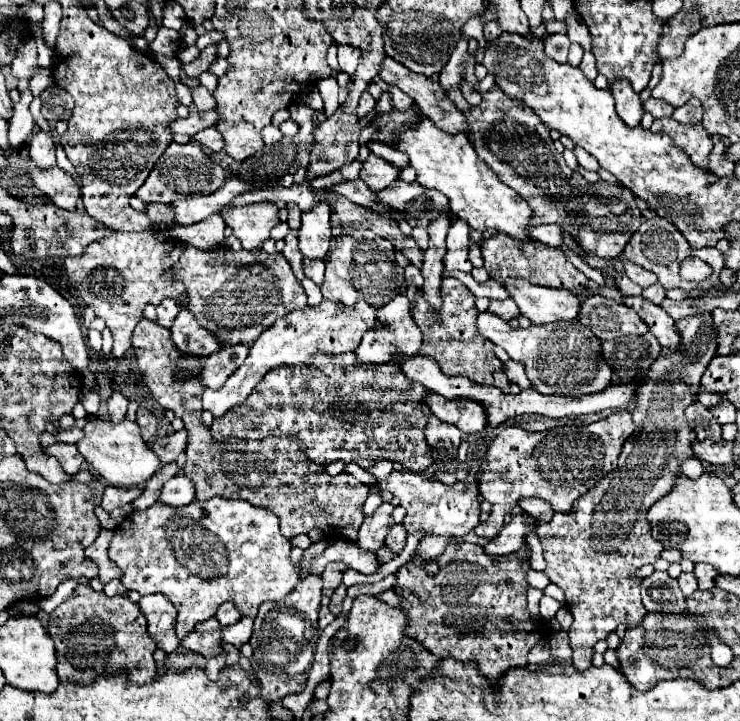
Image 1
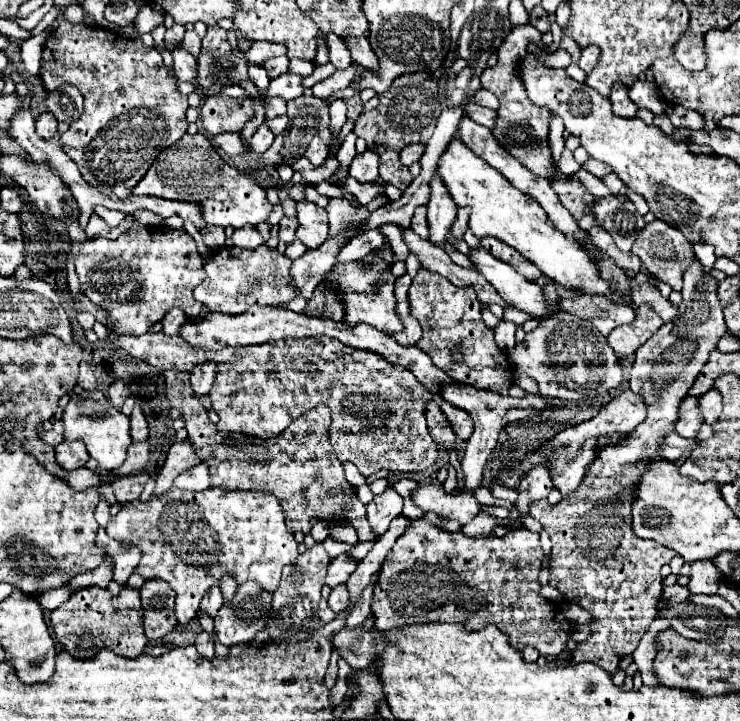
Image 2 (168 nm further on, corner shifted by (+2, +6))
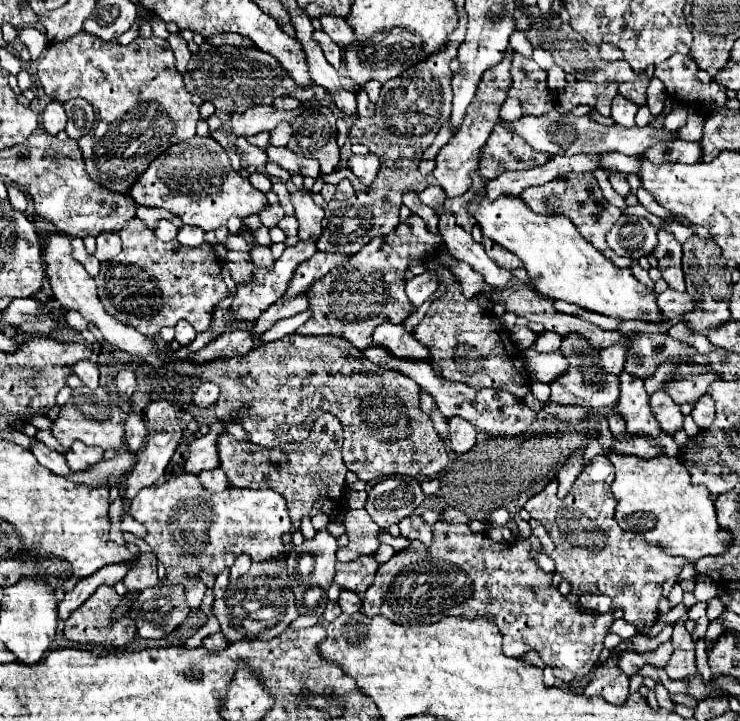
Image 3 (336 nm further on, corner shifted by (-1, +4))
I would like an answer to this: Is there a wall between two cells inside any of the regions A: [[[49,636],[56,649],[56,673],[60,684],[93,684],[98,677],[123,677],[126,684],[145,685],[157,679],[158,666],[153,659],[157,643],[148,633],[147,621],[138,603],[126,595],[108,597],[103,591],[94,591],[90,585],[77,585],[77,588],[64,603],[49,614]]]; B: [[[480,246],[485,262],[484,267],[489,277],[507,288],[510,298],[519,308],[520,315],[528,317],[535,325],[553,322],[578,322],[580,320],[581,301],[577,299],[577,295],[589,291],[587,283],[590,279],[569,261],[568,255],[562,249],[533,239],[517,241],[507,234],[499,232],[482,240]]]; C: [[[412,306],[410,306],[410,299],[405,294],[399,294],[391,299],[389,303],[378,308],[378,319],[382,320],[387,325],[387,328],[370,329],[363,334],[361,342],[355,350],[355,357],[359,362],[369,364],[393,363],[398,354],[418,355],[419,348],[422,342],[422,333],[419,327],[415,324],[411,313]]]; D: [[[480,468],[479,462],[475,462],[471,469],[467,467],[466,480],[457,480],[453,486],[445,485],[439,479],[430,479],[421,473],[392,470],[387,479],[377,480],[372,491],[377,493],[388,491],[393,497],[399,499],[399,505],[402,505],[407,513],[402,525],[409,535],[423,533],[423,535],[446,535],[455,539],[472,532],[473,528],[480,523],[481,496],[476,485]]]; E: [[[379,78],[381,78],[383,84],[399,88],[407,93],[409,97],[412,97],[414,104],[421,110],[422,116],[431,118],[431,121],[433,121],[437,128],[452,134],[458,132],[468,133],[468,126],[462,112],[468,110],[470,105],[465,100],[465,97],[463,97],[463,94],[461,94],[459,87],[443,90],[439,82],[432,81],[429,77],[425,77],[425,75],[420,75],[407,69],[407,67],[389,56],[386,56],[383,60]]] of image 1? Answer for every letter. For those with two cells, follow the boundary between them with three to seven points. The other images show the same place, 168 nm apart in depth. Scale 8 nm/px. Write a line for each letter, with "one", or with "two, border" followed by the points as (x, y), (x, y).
A: one
B: two, border (503, 284), (510, 278), (523, 278), (534, 284), (561, 287), (572, 290), (577, 294)
C: one
D: one
E: two, border (445, 90), (445, 95), (462, 111)

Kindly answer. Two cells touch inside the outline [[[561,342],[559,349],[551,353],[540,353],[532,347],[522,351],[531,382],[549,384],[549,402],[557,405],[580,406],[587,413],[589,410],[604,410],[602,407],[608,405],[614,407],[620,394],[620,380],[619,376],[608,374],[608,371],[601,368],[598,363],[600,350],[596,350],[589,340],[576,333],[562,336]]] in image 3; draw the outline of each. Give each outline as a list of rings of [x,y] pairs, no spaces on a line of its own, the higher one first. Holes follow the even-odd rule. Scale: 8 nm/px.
[[[576,333],[562,336],[561,342],[562,345],[557,351],[566,358],[569,368],[549,383],[551,390],[549,402],[563,406],[580,406],[586,409],[587,413],[589,410],[604,410],[602,407],[608,405],[611,405],[610,408],[614,407],[620,394],[620,380],[619,376],[608,374],[608,371],[601,368],[598,363],[600,350],[596,350],[589,340]]]
[[[531,347],[522,352],[531,382],[541,381],[541,383],[549,384],[553,378],[569,368],[566,358],[563,358],[559,351],[540,353]]]

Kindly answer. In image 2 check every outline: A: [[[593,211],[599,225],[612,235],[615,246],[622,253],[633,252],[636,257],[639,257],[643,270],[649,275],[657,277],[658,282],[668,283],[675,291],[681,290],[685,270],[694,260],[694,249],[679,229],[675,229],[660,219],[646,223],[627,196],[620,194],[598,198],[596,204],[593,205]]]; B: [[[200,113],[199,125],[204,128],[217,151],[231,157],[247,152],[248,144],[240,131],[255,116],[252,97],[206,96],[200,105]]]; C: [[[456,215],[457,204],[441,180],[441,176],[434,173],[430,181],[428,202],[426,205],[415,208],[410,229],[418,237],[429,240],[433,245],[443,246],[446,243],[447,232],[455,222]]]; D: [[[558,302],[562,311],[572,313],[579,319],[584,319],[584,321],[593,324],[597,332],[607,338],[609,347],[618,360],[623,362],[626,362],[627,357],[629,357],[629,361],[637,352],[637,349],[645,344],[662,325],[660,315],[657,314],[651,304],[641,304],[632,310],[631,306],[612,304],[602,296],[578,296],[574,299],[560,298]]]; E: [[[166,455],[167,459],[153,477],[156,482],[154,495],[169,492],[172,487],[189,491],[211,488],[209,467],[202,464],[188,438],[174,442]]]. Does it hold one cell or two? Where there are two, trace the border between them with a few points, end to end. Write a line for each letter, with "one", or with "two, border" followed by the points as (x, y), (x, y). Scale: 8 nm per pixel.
A: two, border (646, 223), (636, 235), (631, 248), (632, 251)
B: two, border (239, 133), (220, 132), (209, 137)
C: two, border (426, 205), (427, 212), (425, 218), (429, 239)
D: two, border (634, 310), (631, 321), (616, 326), (605, 337)
E: two, border (201, 464), (196, 464), (185, 470), (172, 483), (172, 486)

